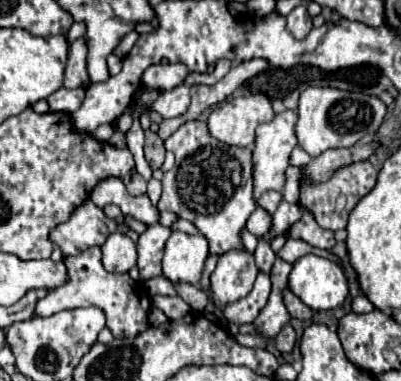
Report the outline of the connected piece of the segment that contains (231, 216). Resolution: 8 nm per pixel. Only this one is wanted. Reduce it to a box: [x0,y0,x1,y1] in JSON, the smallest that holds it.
[157,121,255,255]

